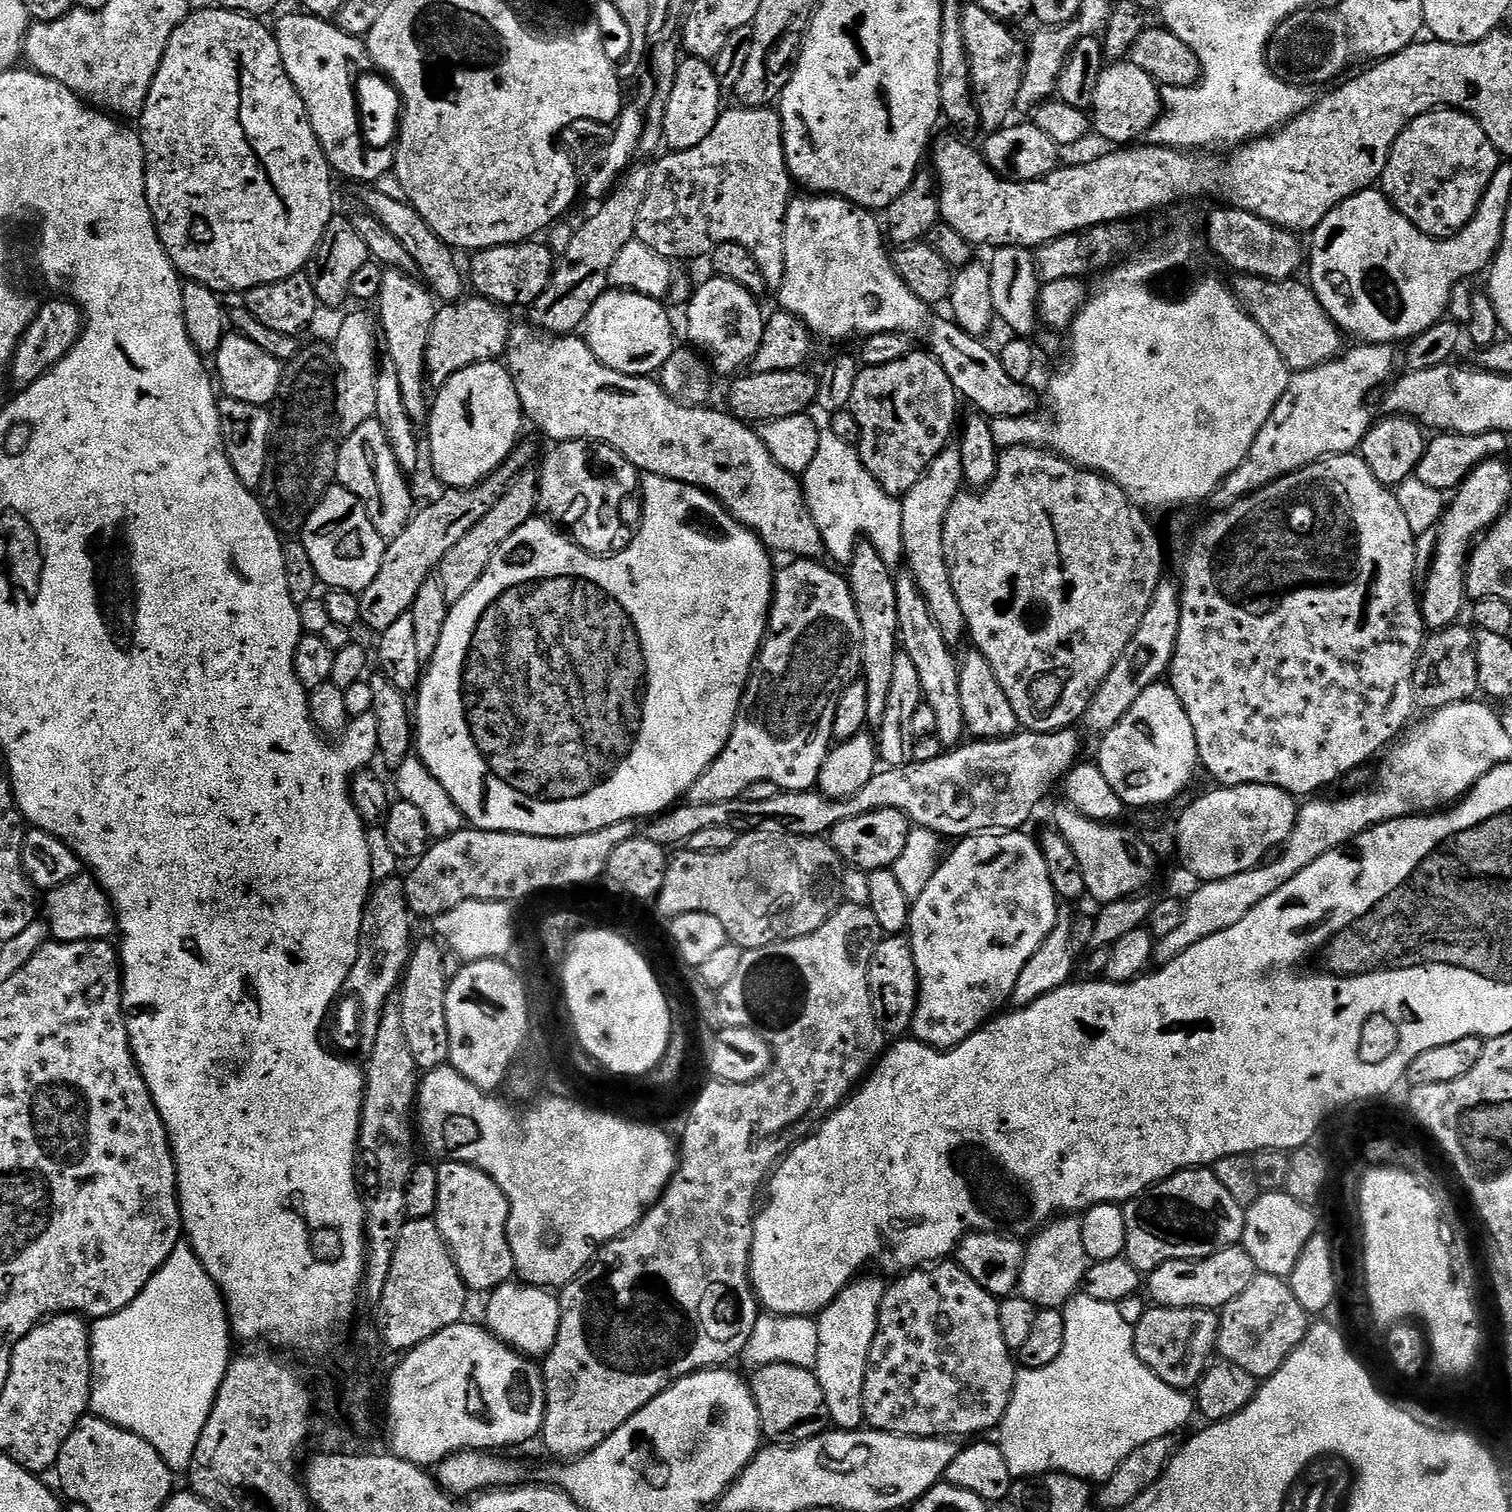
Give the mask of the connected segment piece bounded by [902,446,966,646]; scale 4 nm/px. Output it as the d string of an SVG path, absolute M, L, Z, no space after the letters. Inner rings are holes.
M949 446L934 458L934 462L918 478L918 482L902 497L902 538L907 575L918 586L930 614L942 632L942 638L951 646L965 639L966 625L962 606L958 606L958 594L954 594L954 582L950 582L950 570L944 561L944 523L950 510L950 502L965 487L962 474L960 449ZM908 564L908 568L907 568Z

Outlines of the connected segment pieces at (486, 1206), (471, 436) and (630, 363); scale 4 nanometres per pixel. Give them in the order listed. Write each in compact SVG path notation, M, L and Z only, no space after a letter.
M444 1160L438 1167L438 1206L434 1219L446 1246L452 1251L458 1274L469 1293L488 1294L513 1279L516 1267L508 1241L508 1199L492 1176L487 1176L485 1172L469 1164Z
M489 362L486 364L475 364L466 370L458 370L458 374L454 374L446 383L439 385L437 394L430 404L430 415L426 421L428 427L428 440L426 436L426 448L432 451L432 468L436 471L438 479L444 483L445 489L451 490L453 488L472 488L475 484L480 484L486 479L491 472L496 472L500 469L501 464L508 459L510 453L517 447L516 439L520 436L520 420L522 421L522 409L520 406L520 399L514 390L514 382L512 376L508 373L507 367L500 362Z
M604 292L602 298L590 306L582 329L582 338L590 346L594 358L610 366L610 370L618 370L618 374L655 377L678 344L672 333L672 320L660 304L663 303L657 297L644 296L640 292Z

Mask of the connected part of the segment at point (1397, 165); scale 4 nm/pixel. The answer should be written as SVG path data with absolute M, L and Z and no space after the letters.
M1449 107L1422 114L1404 127L1388 155L1382 191L1422 234L1448 240L1474 218L1502 157L1473 116Z

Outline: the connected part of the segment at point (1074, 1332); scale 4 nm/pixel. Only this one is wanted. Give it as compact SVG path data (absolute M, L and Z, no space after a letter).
M1077 1294L1064 1305L1064 1321L1066 1322L1066 1342L1062 1346L1062 1354L1050 1362L1050 1366L1042 1366L1042 1370L1030 1370L1025 1368L1017 1371L1016 1385L1010 1398L1010 1406L1002 1418L998 1429L998 1443L1002 1454L1006 1458L1006 1466L1010 1466L1010 1474L1013 1478L1035 1478L1044 1475L1045 1472L1065 1472L1068 1476L1073 1476L1079 1480L1089 1482L1103 1482L1112 1477L1114 1470L1138 1450L1138 1446L1146 1446L1146 1442L1154 1442L1163 1436L1172 1436L1176 1434L1179 1428L1184 1428L1194 1416L1194 1400L1187 1391L1179 1388L1166 1386L1162 1378L1155 1376L1151 1370L1146 1367L1138 1358L1136 1347L1134 1346L1134 1328L1122 1318L1119 1307L1110 1302L1098 1302L1098 1298L1090 1298L1086 1294Z

